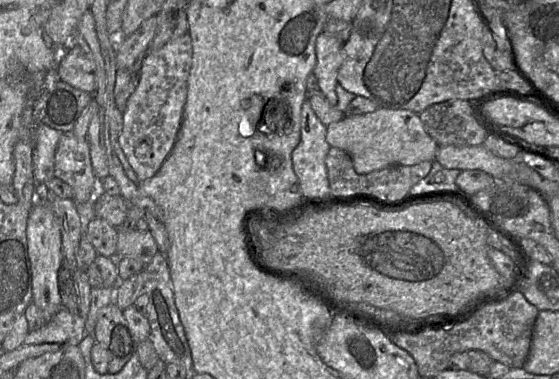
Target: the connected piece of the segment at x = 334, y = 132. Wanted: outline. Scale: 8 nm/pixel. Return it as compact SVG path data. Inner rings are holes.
M377 108L375 111L344 117L327 126L326 141L331 147L346 151L358 174L367 174L389 166L412 166L433 161L437 142L427 133L419 114L409 110Z

